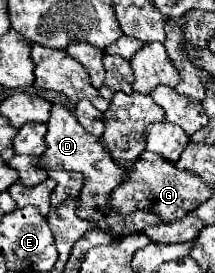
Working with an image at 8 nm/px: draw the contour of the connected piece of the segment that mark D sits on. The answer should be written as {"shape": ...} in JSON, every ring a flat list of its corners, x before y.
{"shape":[[56,103,52,107,52,115,50,115,46,127,48,127,46,151,40,157,40,169,44,169,44,171,60,169,60,171,80,171,80,173,84,173,84,187,82,187,82,191,78,195,80,197,79,217,92,219,96,225,100,225,100,229,104,229,112,237,142,233,148,225,160,223,160,217,152,215,152,213,136,211,134,215,120,217,118,213,112,213,108,209,106,201,108,201,112,189,118,187,124,181,124,169,114,163,114,159,108,155,104,143,98,137,94,137,94,135,90,135,90,133,86,133,82,129,82,125,76,121,74,113,66,105]]}

